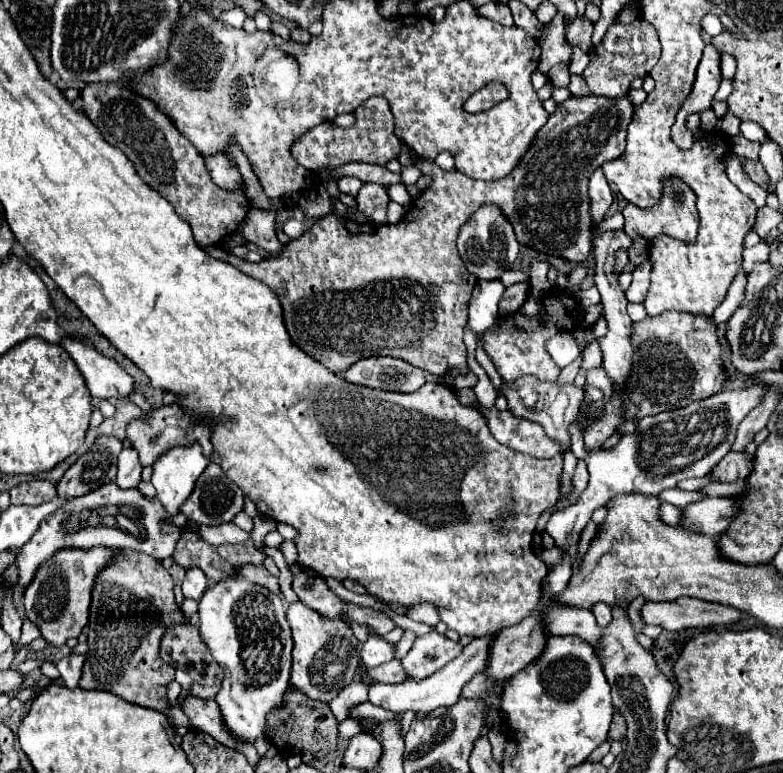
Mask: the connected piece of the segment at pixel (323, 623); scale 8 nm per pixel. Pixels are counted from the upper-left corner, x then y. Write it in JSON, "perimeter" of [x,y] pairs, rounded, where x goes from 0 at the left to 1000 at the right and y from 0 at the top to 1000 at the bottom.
{"perimeter":[[[386,779],[370,781],[365,799],[375,825],[370,887],[383,893],[398,906],[421,908],[434,898],[437,890],[442,890],[452,880],[452,872],[460,859],[457,828],[450,820],[450,812],[437,802],[421,802],[409,797],[406,792],[396,789]]]}

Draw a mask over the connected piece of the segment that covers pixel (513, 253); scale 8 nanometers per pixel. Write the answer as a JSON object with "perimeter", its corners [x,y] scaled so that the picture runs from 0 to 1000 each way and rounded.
{"perimeter":[[[631,264],[613,266],[600,279],[600,285],[590,292],[590,298],[585,303],[585,326],[587,326],[598,352],[613,362],[639,360],[644,349],[654,347],[654,342],[662,331],[662,323],[664,323],[664,316],[656,308],[656,298],[654,298],[649,282],[639,274],[639,266],[631,266]]]}

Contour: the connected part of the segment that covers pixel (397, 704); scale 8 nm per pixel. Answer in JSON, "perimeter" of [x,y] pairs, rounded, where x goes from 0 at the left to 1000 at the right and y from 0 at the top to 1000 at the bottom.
{"perimeter":[[[618,823],[618,825],[605,825],[598,836],[593,836],[590,846],[585,851],[580,851],[577,856],[572,856],[570,864],[559,867],[557,872],[552,872],[549,877],[539,880],[539,882],[526,882],[526,880],[519,880],[519,882],[511,882],[511,885],[473,885],[470,887],[470,906],[478,911],[478,913],[488,913],[493,918],[501,918],[501,921],[531,921],[531,924],[549,924],[552,918],[557,918],[559,913],[577,913],[585,908],[587,903],[587,893],[590,887],[605,875],[605,872],[613,872],[618,864],[621,864],[621,843],[626,836],[626,828],[628,823]]]}

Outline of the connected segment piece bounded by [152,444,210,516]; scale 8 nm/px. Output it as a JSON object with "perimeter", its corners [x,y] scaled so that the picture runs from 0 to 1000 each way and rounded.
{"perimeter":[[[253,574],[243,580],[225,580],[212,585],[202,598],[197,598],[194,626],[199,631],[199,644],[207,649],[217,668],[230,662],[232,649],[248,634],[248,624],[266,603],[266,592],[258,587]]]}

